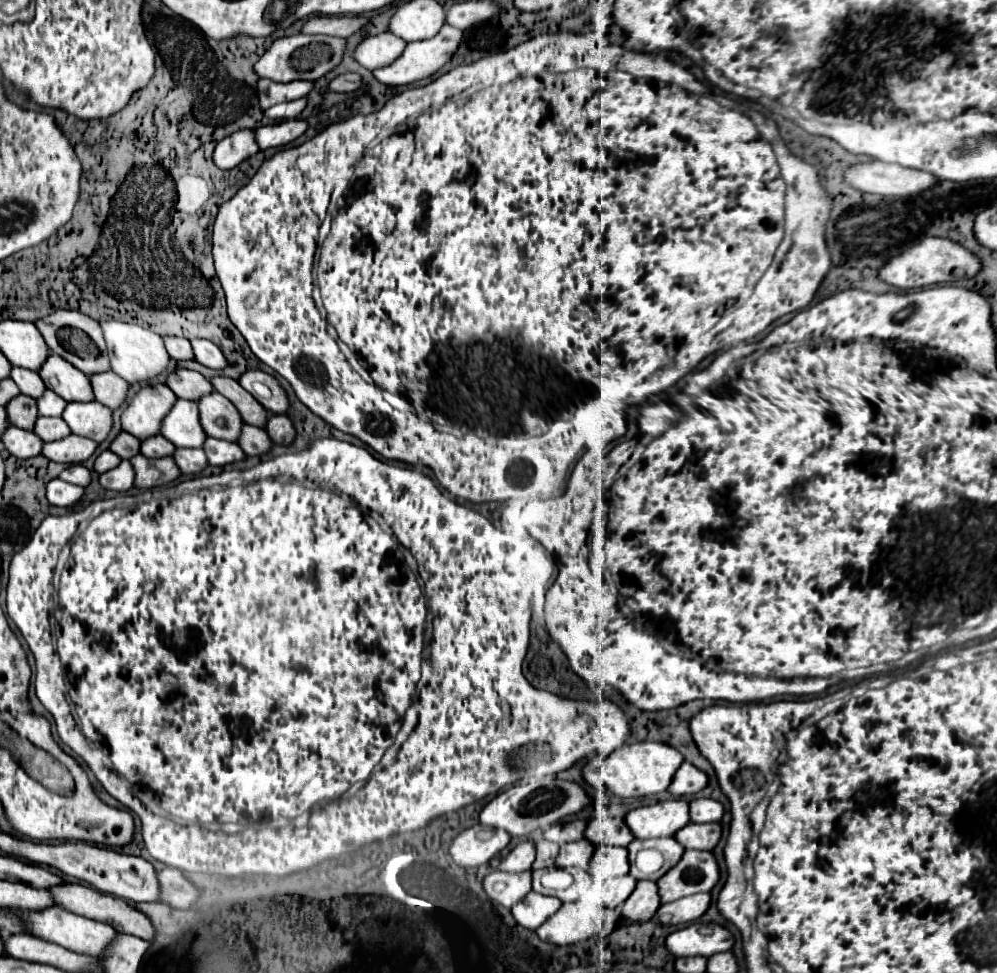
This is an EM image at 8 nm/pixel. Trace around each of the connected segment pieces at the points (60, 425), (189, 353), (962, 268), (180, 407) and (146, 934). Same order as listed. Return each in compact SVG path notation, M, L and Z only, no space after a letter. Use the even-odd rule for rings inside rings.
M37 417L33 433L39 435L39 439L43 441L57 441L67 437L71 431L61 417Z
M165 335L163 343L167 347L167 353L173 359L193 359L193 349L191 343L185 337L175 337L175 335Z
M927 237L915 243L915 247L887 259L887 263L879 267L877 279L895 287L897 291L909 291L909 289L919 289L919 287L951 283L951 281L959 281L965 277L973 277L979 269L981 269L981 261L975 255L971 255L967 249L963 249L961 245L943 237Z
M177 399L177 403L161 421L161 435L175 447L201 447L207 435L199 425L197 403Z
M61 883L61 885L55 885L55 887L49 887L49 893L51 893L55 905L59 905L59 907L75 913L75 915L83 915L87 919L95 919L95 921L107 923L107 925L115 927L115 931L119 931L119 933L135 935L135 937L141 937L145 941L153 939L153 925L151 925L151 921L141 911L129 907L123 899L105 895L101 891L95 891L93 887L85 887L85 885L79 885L79 883Z

